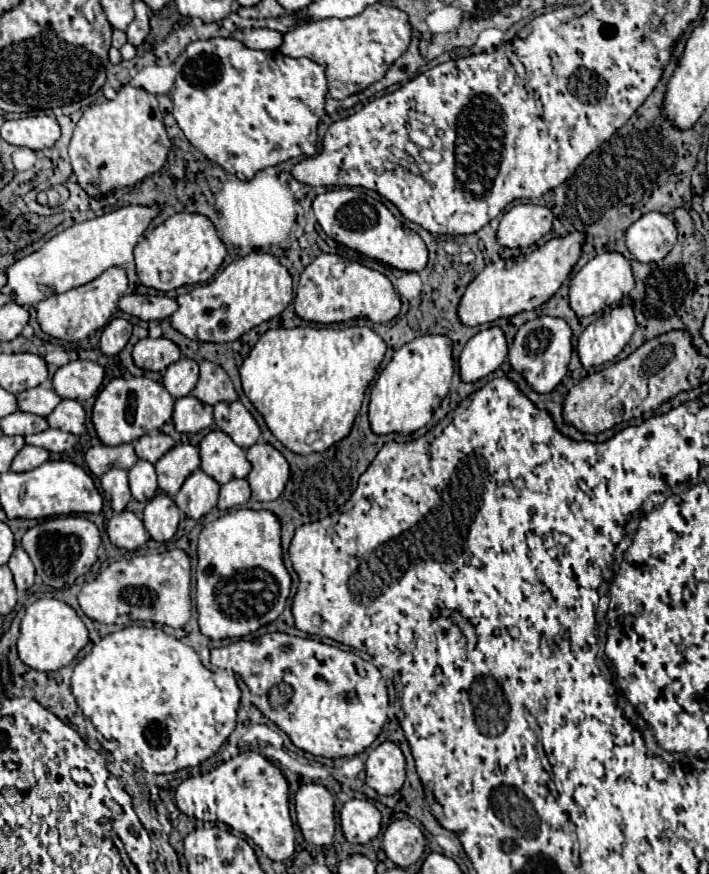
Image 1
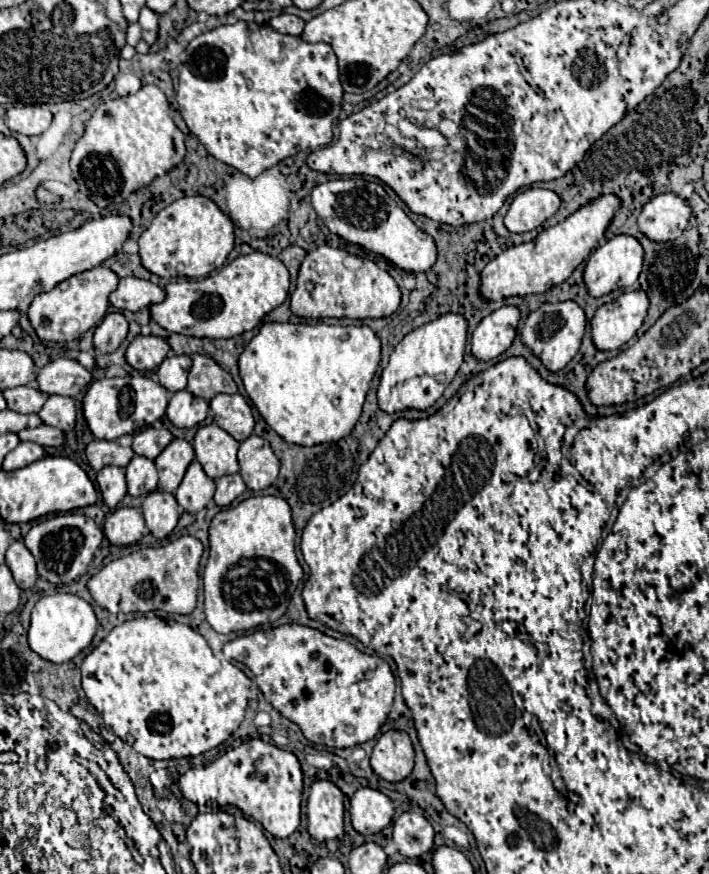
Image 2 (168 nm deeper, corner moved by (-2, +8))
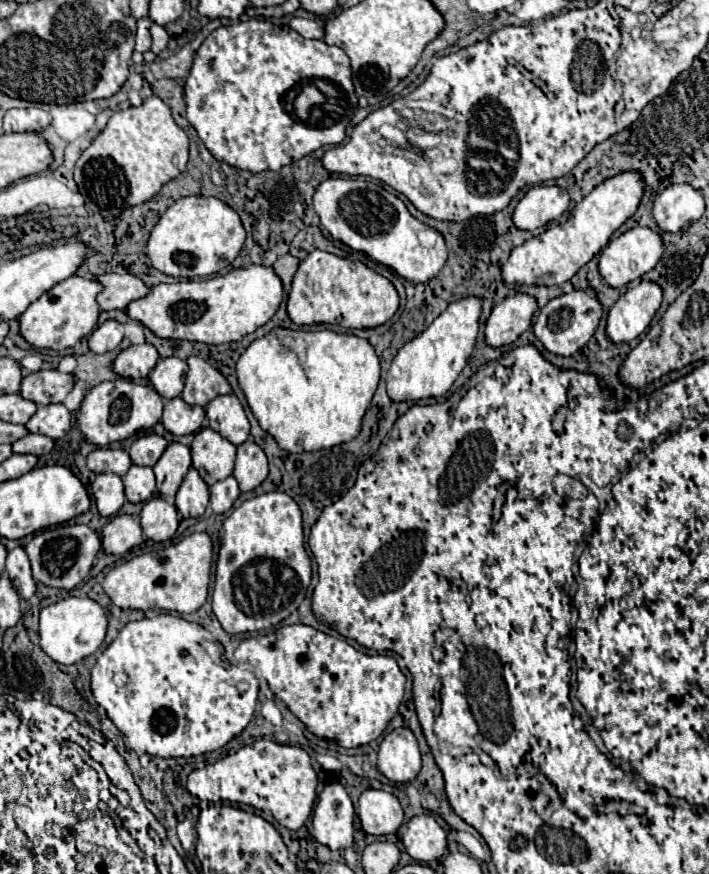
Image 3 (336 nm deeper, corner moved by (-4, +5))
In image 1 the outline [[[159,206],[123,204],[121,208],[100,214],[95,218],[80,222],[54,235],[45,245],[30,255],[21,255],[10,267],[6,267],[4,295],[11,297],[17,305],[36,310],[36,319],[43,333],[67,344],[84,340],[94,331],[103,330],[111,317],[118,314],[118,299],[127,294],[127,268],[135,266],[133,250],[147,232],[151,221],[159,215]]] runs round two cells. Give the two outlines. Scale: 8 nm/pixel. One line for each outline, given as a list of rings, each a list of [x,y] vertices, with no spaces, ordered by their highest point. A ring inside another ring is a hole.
[[[123,204],[121,208],[112,210],[105,214],[100,214],[95,218],[80,222],[64,229],[58,235],[54,235],[45,245],[34,251],[30,255],[21,255],[15,263],[10,267],[6,267],[6,285],[2,289],[4,295],[11,297],[17,305],[29,309],[35,308],[37,303],[52,295],[62,294],[65,291],[70,291],[74,287],[81,287],[90,283],[90,281],[99,277],[103,271],[110,269],[110,267],[133,268],[135,266],[135,259],[133,257],[133,250],[135,245],[141,239],[143,234],[147,232],[147,227],[151,221],[159,215],[159,206],[140,206]]]
[[[110,267],[86,285],[40,301],[35,305],[35,310],[41,331],[67,344],[88,338],[94,331],[103,330],[110,318],[118,314],[118,299],[127,294],[128,285],[127,270],[122,267]]]

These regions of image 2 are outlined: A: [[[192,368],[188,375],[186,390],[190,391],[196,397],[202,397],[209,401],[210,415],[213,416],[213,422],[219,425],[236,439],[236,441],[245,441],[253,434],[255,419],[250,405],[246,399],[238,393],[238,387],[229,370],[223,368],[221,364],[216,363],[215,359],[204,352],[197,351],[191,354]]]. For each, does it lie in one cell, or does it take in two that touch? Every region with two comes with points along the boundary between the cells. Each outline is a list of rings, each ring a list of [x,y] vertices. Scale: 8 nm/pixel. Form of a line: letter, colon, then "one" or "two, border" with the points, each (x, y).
A: two, border (237, 393), (219, 393), (209, 402)

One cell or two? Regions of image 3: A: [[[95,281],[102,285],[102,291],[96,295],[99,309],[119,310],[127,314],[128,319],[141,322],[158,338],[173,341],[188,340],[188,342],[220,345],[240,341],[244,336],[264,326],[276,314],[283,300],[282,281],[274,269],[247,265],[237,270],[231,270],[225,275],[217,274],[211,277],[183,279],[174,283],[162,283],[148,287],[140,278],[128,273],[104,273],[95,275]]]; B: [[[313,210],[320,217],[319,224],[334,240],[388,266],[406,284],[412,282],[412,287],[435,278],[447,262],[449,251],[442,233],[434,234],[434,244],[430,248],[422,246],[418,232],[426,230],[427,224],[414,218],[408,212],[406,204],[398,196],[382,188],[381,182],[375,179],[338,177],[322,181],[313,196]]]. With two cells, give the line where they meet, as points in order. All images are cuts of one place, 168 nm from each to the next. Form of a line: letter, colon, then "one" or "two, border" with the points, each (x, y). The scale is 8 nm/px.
A: two, border (149, 287), (144, 294), (131, 301), (122, 310)
B: one

